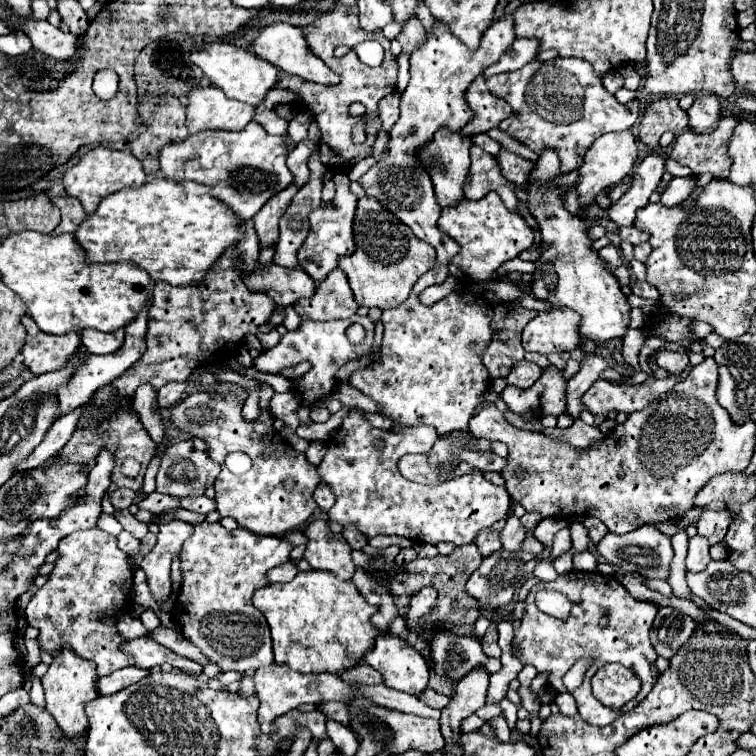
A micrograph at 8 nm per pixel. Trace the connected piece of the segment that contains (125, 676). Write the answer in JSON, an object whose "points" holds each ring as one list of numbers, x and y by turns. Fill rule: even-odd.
{"points":[[128,667,128,669,114,671,108,677,98,677,96,687,98,687,100,695,110,695,110,693,116,693,116,691,132,685,134,681,140,681,144,675,148,675,148,671,138,669,138,667]]}

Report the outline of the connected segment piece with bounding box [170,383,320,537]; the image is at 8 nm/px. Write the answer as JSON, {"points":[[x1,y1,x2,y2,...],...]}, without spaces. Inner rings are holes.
{"points":[[260,385,260,419,256,421,244,421,240,411,248,397,248,393,192,393,178,405,174,405,170,419,172,425,192,437,204,439,208,446,208,455,222,465,220,475,216,477,214,489,216,489,216,511,222,517,234,517,240,527,250,529,260,535,284,535,298,525,306,523,306,519,316,509,316,501,312,499,312,493,316,485,320,483,318,467,308,463,304,453,298,453,292,449,292,445,272,427,272,415,268,413,268,403,274,395,270,385],[232,451,242,451,252,459,252,469,244,475,234,475,224,467,224,457],[286,477,292,477,296,481,294,491,284,491,282,481]]}

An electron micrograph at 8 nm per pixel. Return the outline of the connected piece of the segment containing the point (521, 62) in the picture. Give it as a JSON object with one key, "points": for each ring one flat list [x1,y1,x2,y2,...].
{"points":[[516,38,510,45,510,51,504,53,498,63,484,69,484,77,506,73,506,71,516,71,524,67,526,63,530,63,536,57,536,53,538,53,537,39]]}

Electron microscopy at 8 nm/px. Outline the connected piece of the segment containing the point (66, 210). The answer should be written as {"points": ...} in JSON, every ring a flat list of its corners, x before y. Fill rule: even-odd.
{"points":[[68,195,66,197,54,197,52,203,58,205,60,213,62,213,62,221,54,229,56,233,74,233,76,227,80,225,80,221,86,219,86,213,84,213,84,209,76,197,68,197]]}

